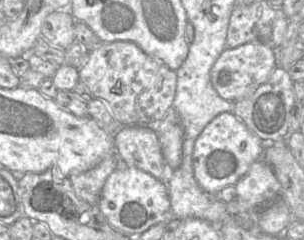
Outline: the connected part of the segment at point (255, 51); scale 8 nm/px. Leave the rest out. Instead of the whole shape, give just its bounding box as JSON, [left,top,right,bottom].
[210,43,276,102]

